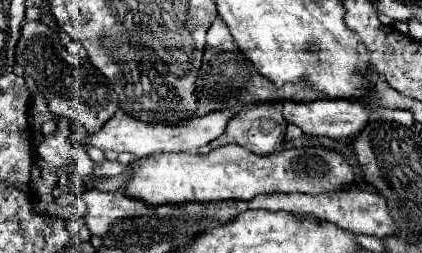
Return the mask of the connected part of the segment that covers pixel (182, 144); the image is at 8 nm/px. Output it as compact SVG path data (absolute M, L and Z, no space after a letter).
M236 108L210 112L206 116L192 118L188 122L178 124L178 126L164 126L164 124L148 124L148 122L134 120L128 114L124 114L122 110L118 110L102 126L102 130L98 130L94 134L84 134L84 140L86 140L88 146L100 148L100 150L108 150L110 148L114 152L132 152L138 158L150 156L150 154L156 154L156 152L196 152L198 148L202 148L208 142L212 142L212 138L218 138L224 132L226 122L232 118L232 112L236 112Z

